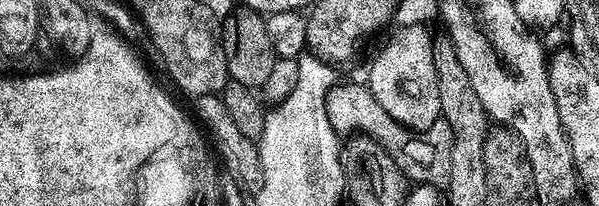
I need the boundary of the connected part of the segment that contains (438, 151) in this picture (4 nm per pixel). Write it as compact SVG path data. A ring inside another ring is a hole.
M338 82L327 94L328 120L338 134L361 134L373 137L375 142L385 150L400 166L407 180L418 184L433 184L442 186L449 181L452 166L452 142L454 135L447 120L439 119L426 131L415 131L406 134L398 144L400 125L395 121L380 102L370 93L369 87L362 84L343 84Z

